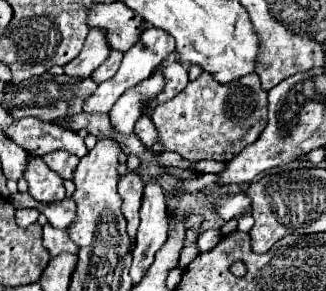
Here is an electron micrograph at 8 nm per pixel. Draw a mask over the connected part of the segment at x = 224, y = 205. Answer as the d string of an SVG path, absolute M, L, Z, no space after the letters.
M236 194L236 196L228 196L228 198L218 198L216 200L216 214L224 220L230 218L238 218L242 216L246 210L250 208L250 198L246 194Z

